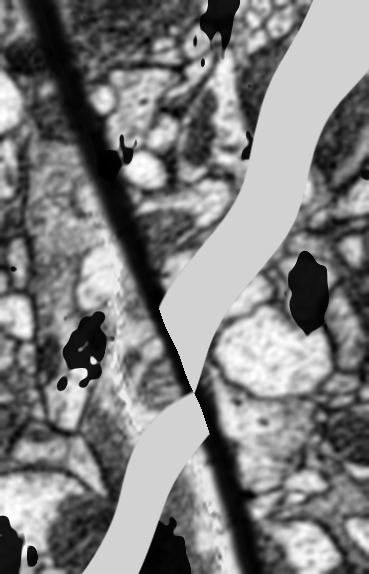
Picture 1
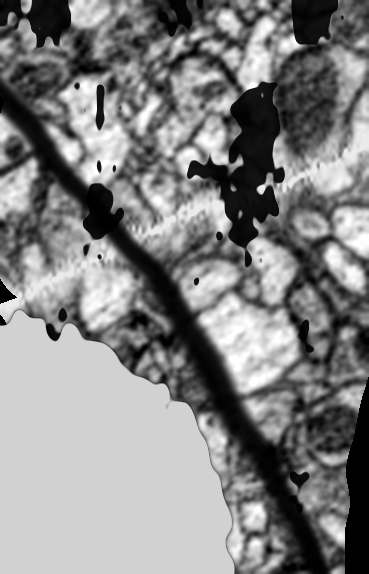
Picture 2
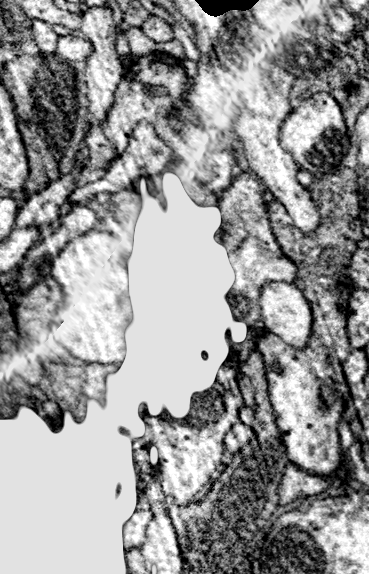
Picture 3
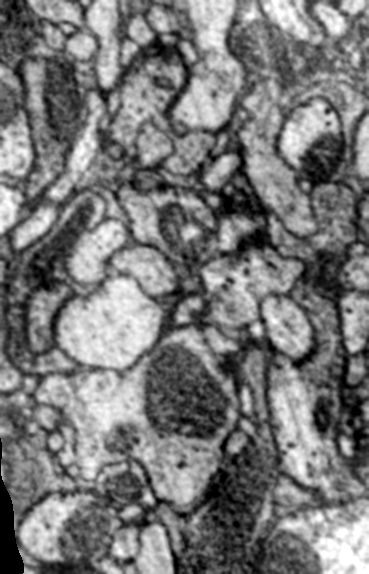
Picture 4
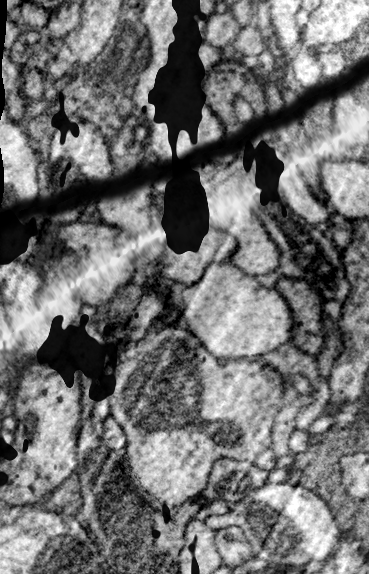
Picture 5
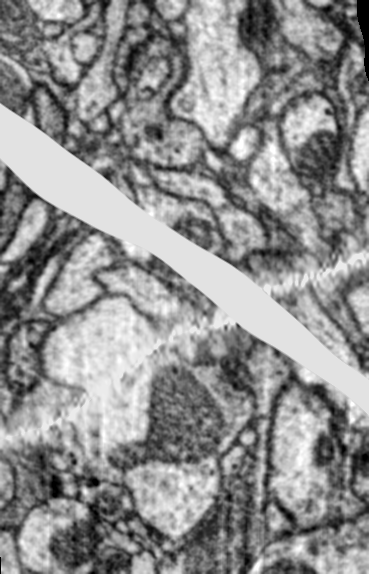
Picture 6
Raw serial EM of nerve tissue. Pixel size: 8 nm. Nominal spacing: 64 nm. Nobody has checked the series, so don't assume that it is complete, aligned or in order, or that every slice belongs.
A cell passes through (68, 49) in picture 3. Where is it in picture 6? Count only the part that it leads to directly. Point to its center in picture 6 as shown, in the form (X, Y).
(86, 47)

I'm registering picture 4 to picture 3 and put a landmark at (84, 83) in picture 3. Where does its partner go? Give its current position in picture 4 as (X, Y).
(89, 77)

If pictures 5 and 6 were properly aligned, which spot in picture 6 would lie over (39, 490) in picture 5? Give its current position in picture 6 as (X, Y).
(312, 506)

